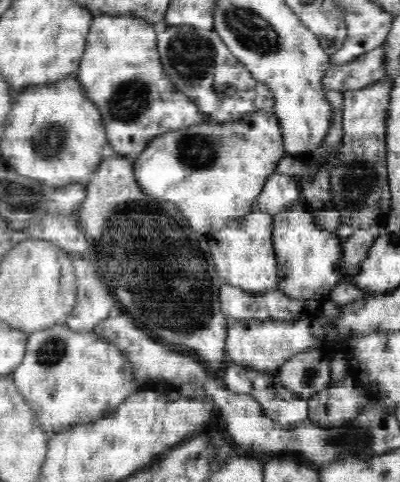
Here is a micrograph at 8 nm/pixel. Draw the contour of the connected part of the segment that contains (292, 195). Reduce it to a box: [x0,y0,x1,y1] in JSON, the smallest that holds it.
[257,174,301,216]

